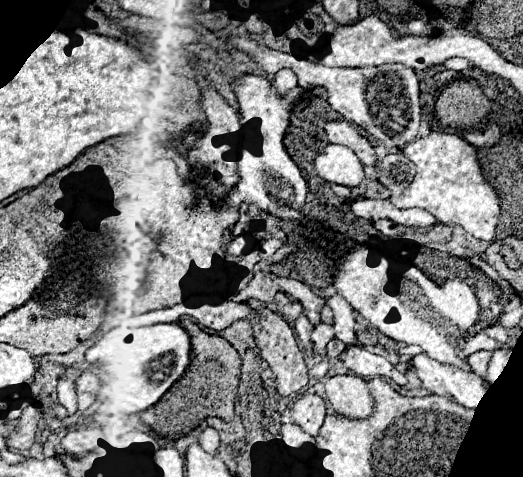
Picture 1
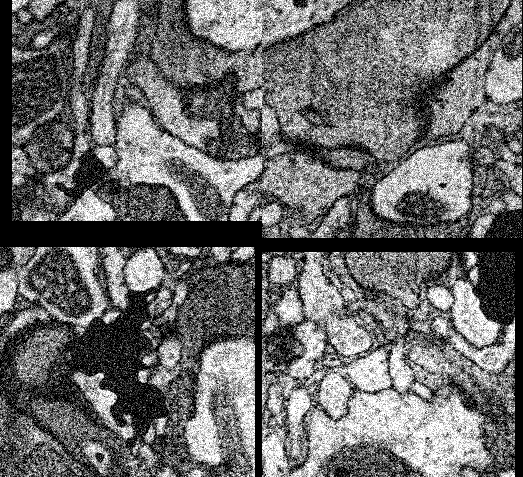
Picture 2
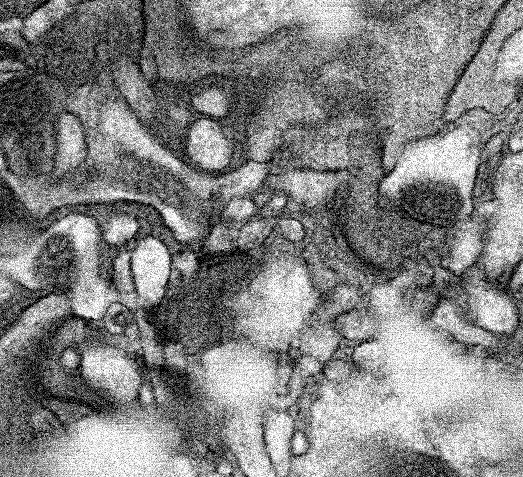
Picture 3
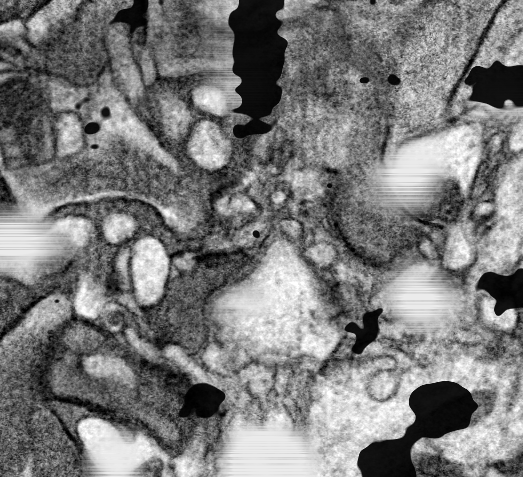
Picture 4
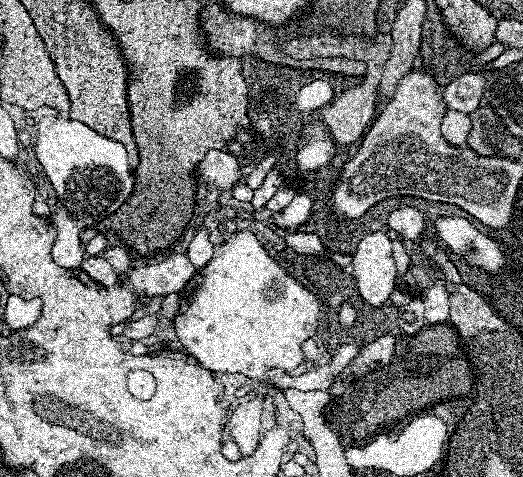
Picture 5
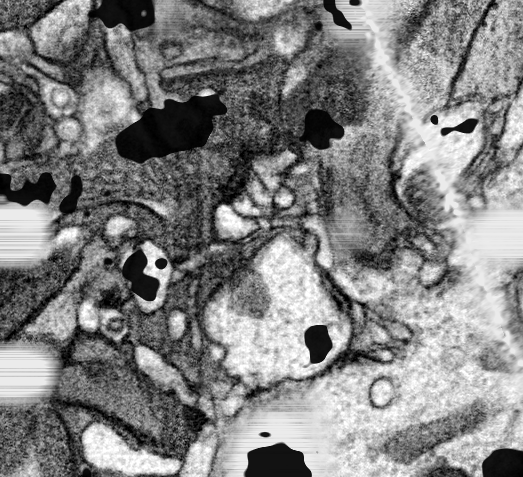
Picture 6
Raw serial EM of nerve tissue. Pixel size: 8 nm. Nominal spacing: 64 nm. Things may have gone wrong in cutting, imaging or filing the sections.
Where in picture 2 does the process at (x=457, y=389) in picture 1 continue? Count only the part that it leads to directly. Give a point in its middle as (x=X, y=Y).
(x=278, y=469)

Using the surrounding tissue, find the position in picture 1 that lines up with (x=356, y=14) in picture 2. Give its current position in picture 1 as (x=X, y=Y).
(x=20, y=202)

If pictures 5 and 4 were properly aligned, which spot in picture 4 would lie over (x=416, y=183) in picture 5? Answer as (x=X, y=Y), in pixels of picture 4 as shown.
(x=106, y=183)

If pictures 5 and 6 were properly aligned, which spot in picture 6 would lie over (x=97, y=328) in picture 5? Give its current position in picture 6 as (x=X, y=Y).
(x=429, y=335)

